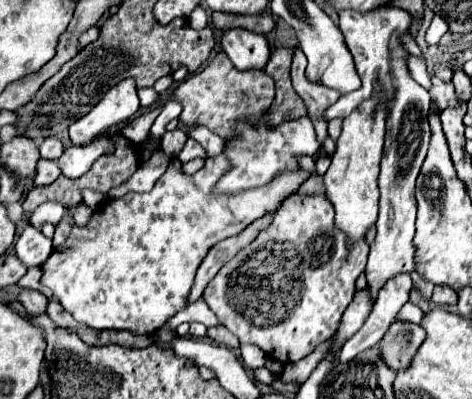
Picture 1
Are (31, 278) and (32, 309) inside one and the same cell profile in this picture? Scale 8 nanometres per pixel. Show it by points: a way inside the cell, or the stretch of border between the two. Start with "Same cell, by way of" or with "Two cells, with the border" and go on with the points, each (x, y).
Two cells, with the border (24, 289), (39, 290), (48, 297), (49, 301)

